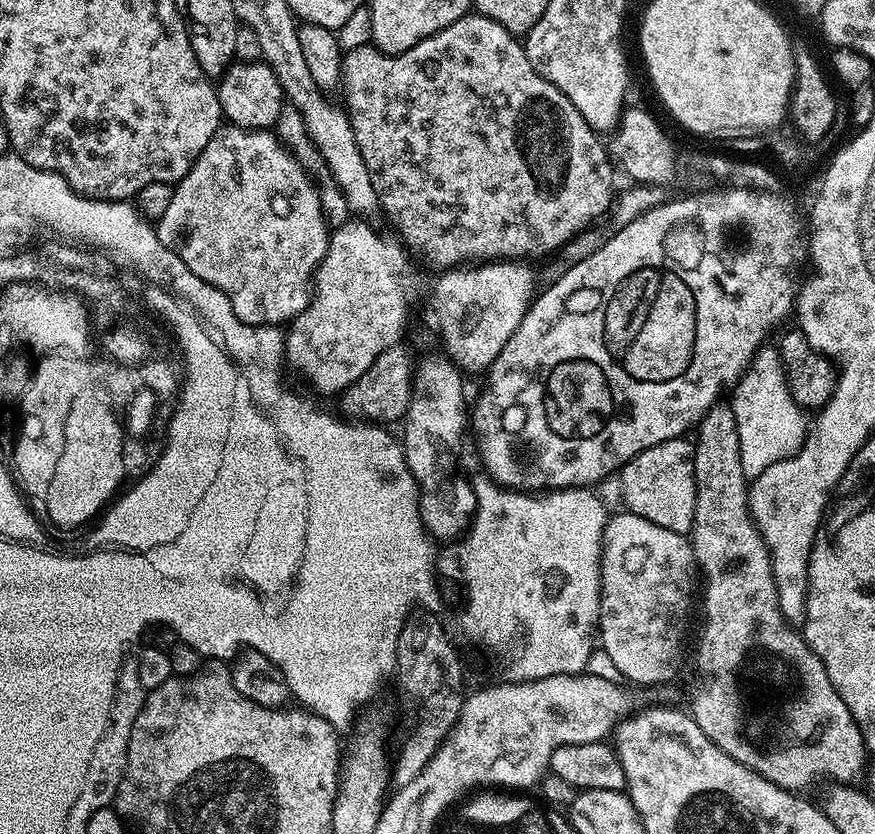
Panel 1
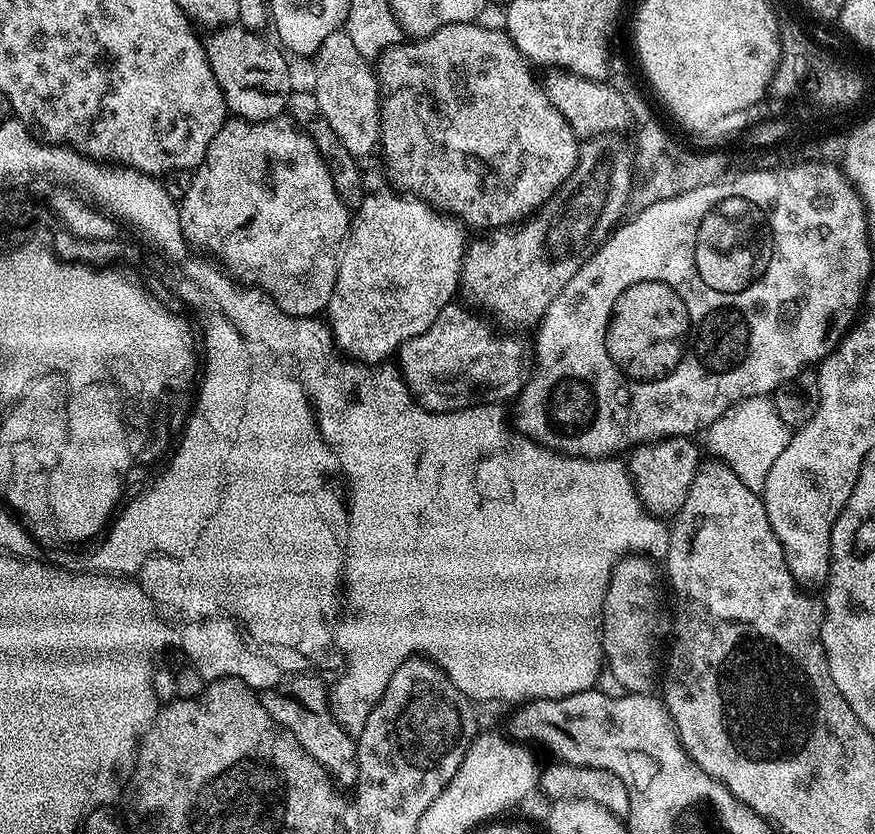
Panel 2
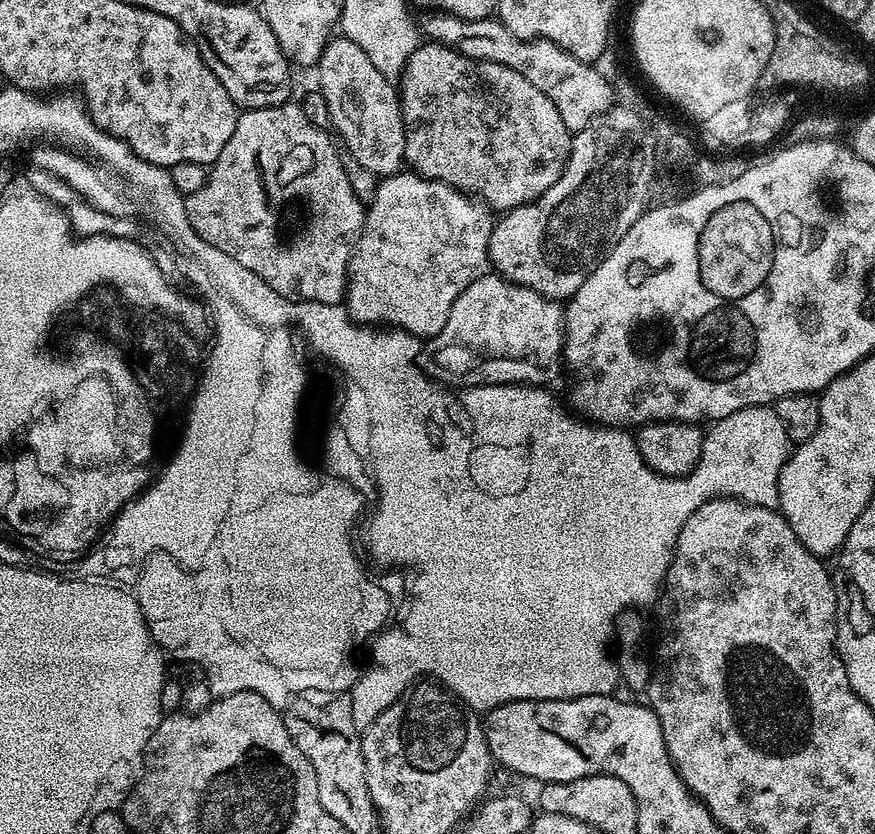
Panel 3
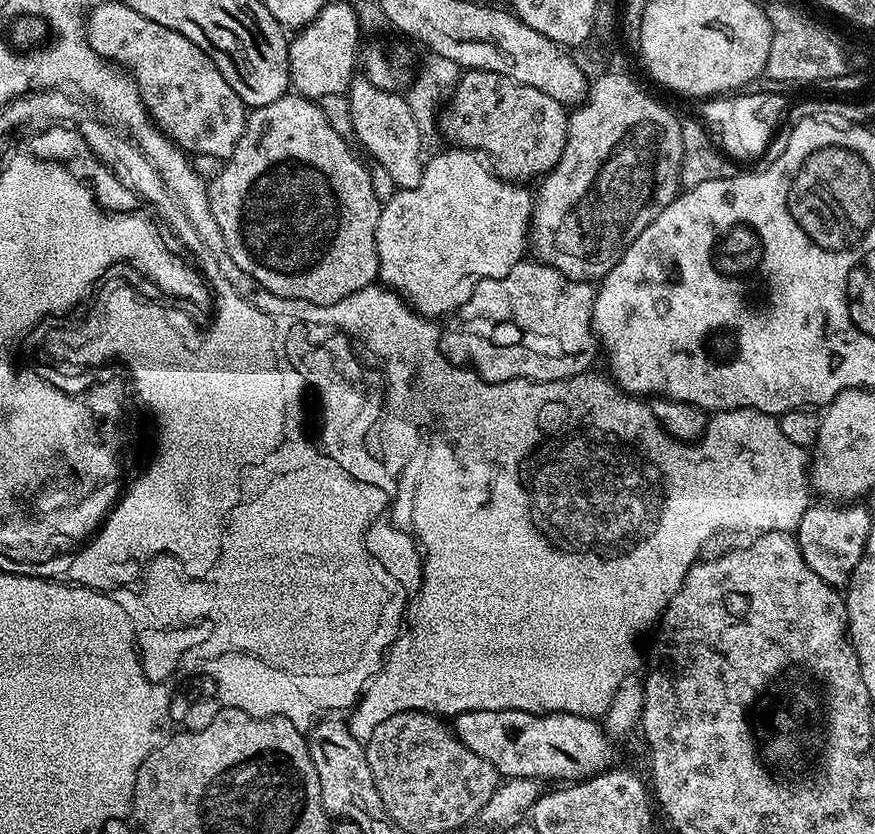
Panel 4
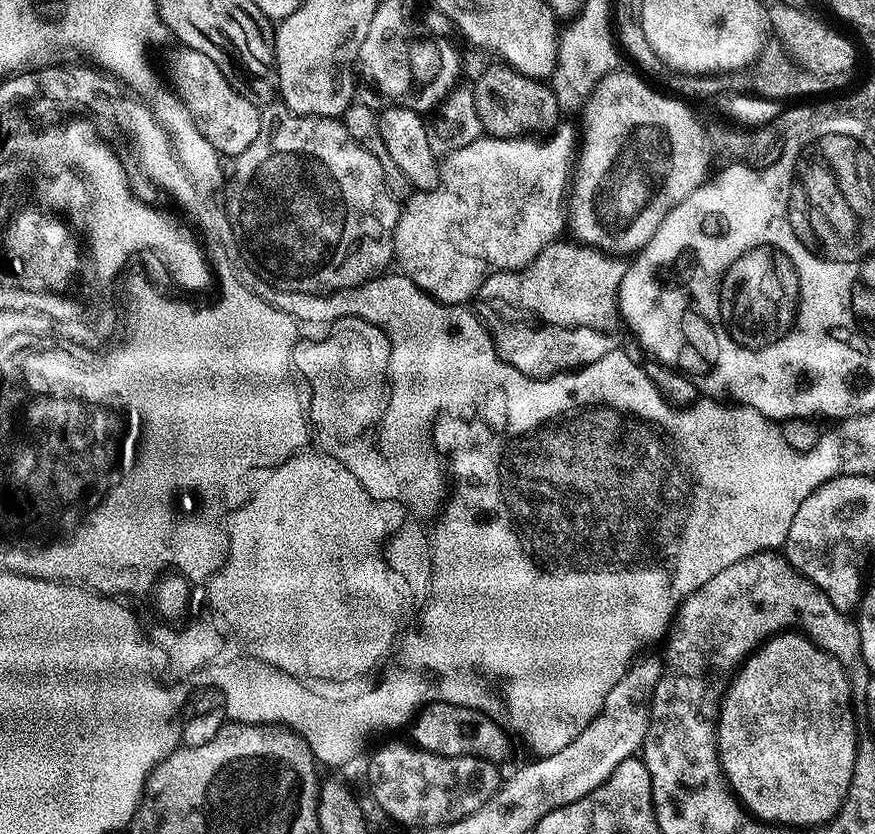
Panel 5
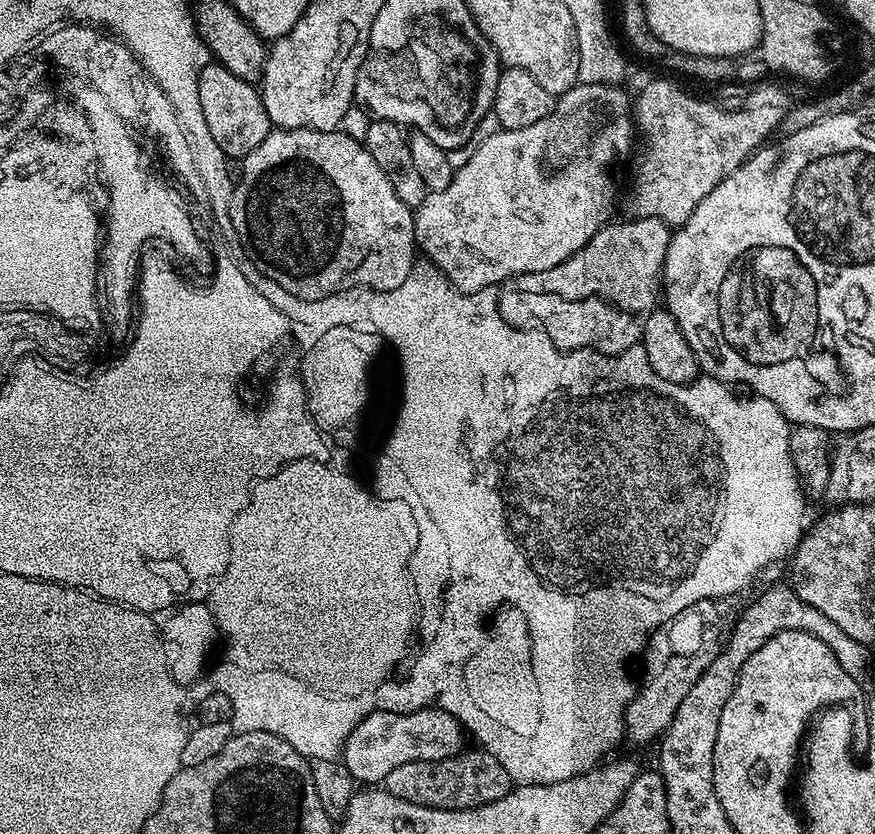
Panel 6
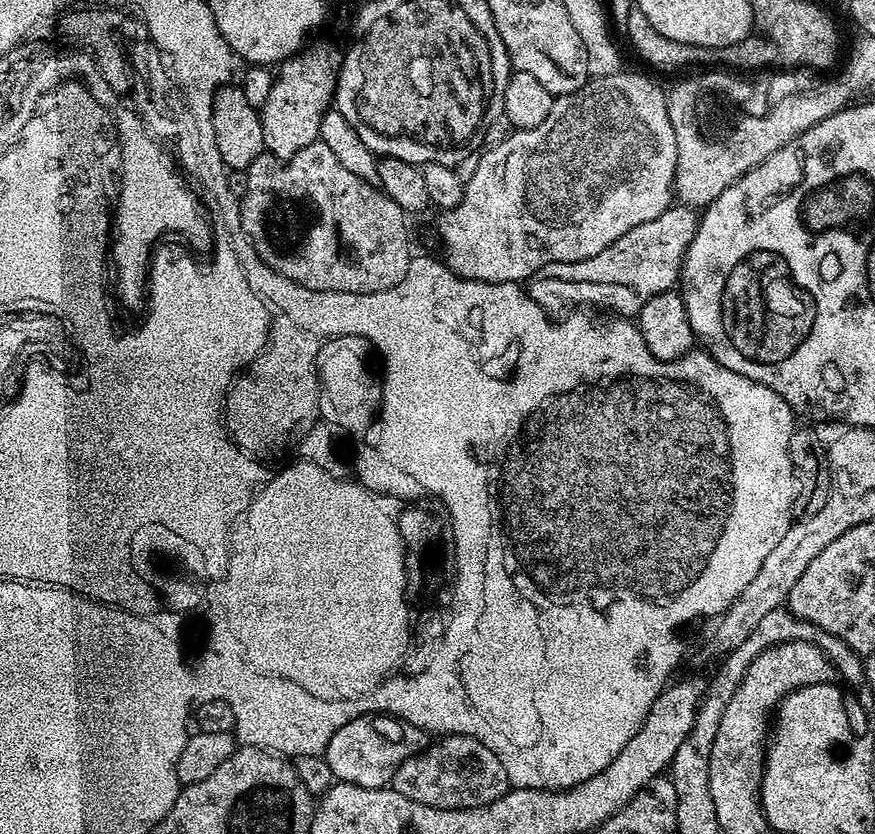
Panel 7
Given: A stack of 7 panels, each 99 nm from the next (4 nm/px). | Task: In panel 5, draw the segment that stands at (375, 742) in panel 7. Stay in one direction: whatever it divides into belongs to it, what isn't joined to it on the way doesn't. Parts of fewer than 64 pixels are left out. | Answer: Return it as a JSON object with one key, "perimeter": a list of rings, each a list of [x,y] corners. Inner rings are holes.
{"perimeter":[[[425,704],[411,721],[411,739],[417,747],[443,756],[478,756],[500,762],[508,748],[509,733],[485,713],[477,709],[456,707],[452,704]]]}

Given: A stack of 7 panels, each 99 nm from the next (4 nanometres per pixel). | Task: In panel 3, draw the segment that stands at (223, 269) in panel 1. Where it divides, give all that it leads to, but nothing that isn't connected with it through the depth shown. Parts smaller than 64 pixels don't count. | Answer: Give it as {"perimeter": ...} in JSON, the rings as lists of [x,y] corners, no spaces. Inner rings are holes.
{"perimeter":[[[295,102],[241,111],[236,118],[234,134],[230,134],[230,142],[226,142],[226,146],[222,146],[222,154],[218,154],[216,161],[208,168],[208,180],[205,181],[202,190],[191,193],[187,197],[186,203],[188,217],[198,236],[201,236],[206,242],[226,250],[235,260],[242,262],[248,268],[256,268],[258,264],[260,276],[267,284],[274,286],[274,290],[278,290],[278,294],[297,300],[313,300],[319,304],[339,304],[345,299],[348,287],[348,261],[352,259],[350,242],[359,237],[360,229],[364,227],[366,204],[365,201],[360,201],[363,200],[361,193],[356,192],[354,186],[350,186],[350,178],[340,161],[340,152],[332,145],[333,137],[331,135],[328,137],[324,131],[325,129],[321,125],[310,122],[310,118],[306,118],[303,107]]]}

